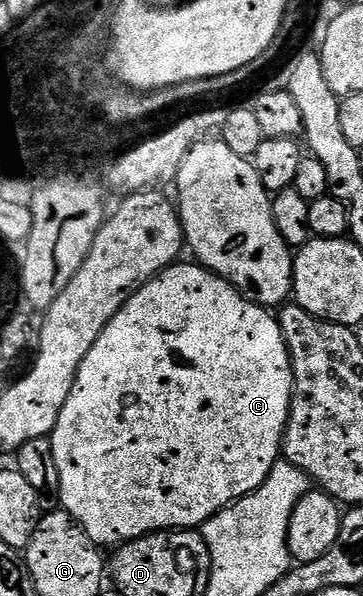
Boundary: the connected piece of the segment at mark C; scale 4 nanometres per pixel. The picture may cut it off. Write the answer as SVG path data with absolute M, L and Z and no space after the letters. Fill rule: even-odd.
M176 262L158 272L152 280L132 292L131 297L117 310L117 314L101 330L93 350L85 354L85 362L75 375L73 390L61 406L57 426L50 434L53 446L53 462L57 462L59 479L58 503L85 530L85 534L97 546L127 544L147 536L150 532L164 530L195 530L215 512L257 490L265 482L269 470L281 459L283 431L291 413L291 395L295 379L291 369L291 355L283 337L278 319L261 304L248 300L215 272L210 272L198 262Z

